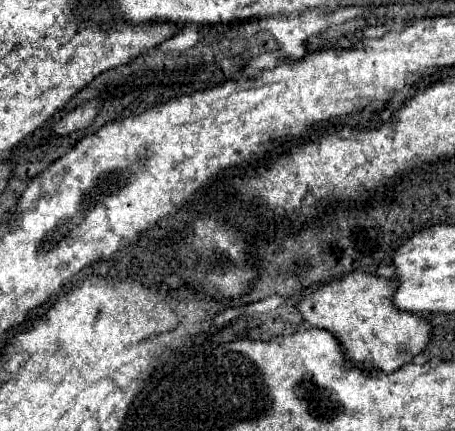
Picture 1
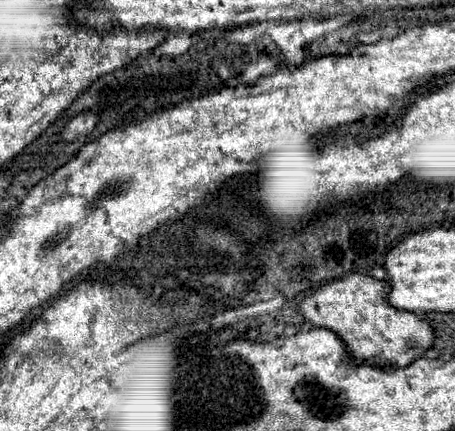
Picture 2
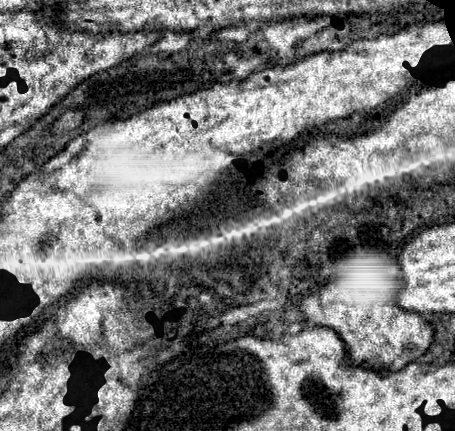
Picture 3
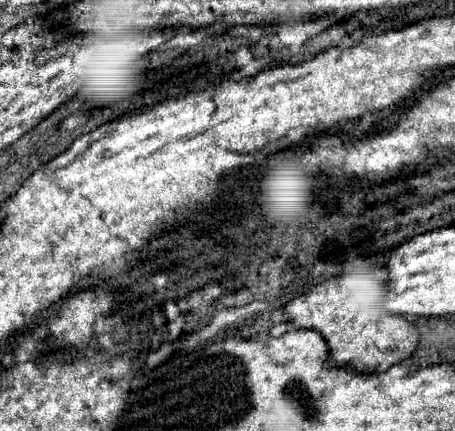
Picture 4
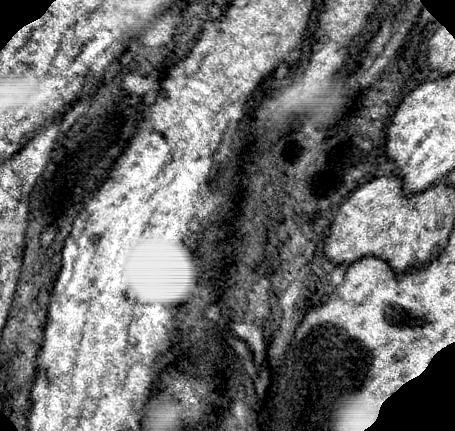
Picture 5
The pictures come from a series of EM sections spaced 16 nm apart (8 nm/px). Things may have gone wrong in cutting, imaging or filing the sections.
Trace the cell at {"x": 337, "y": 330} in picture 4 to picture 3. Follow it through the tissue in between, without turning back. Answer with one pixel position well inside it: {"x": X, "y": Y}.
{"x": 380, "y": 336}

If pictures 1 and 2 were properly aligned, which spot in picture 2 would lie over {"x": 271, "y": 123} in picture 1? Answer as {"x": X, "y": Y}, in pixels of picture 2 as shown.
{"x": 271, "y": 133}

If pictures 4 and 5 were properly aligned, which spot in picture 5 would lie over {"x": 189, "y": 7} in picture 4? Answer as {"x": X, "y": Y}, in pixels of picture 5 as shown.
{"x": 57, "y": 87}

